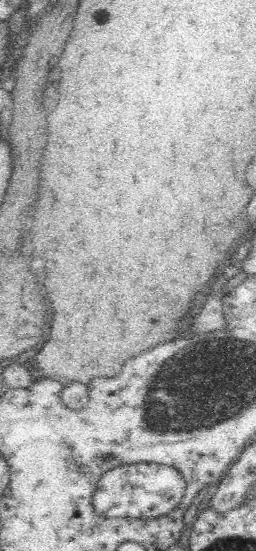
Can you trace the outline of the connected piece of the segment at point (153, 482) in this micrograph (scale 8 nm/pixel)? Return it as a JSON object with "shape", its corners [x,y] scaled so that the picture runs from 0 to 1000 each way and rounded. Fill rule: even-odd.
{"shape":[[[598,838],[488,842],[395,862],[363,895],[363,924],[402,940],[613,942],[691,924],[723,887],[719,864],[676,848]]]}

